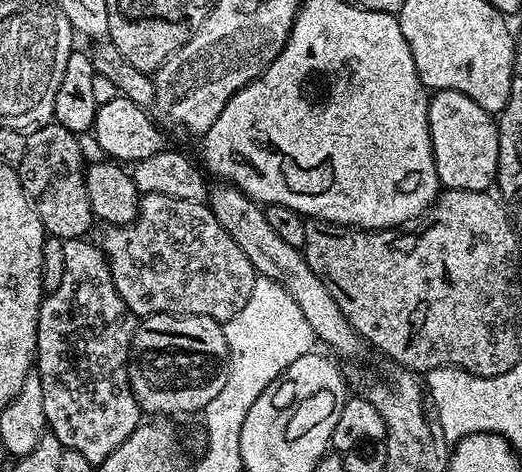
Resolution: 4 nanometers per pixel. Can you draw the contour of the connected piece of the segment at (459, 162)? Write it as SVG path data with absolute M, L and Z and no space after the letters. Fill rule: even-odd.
M436 90L428 102L428 125L434 150L436 173L445 189L489 191L496 183L498 170L498 134L500 133L493 113L482 110L474 98L466 98L458 90Z

